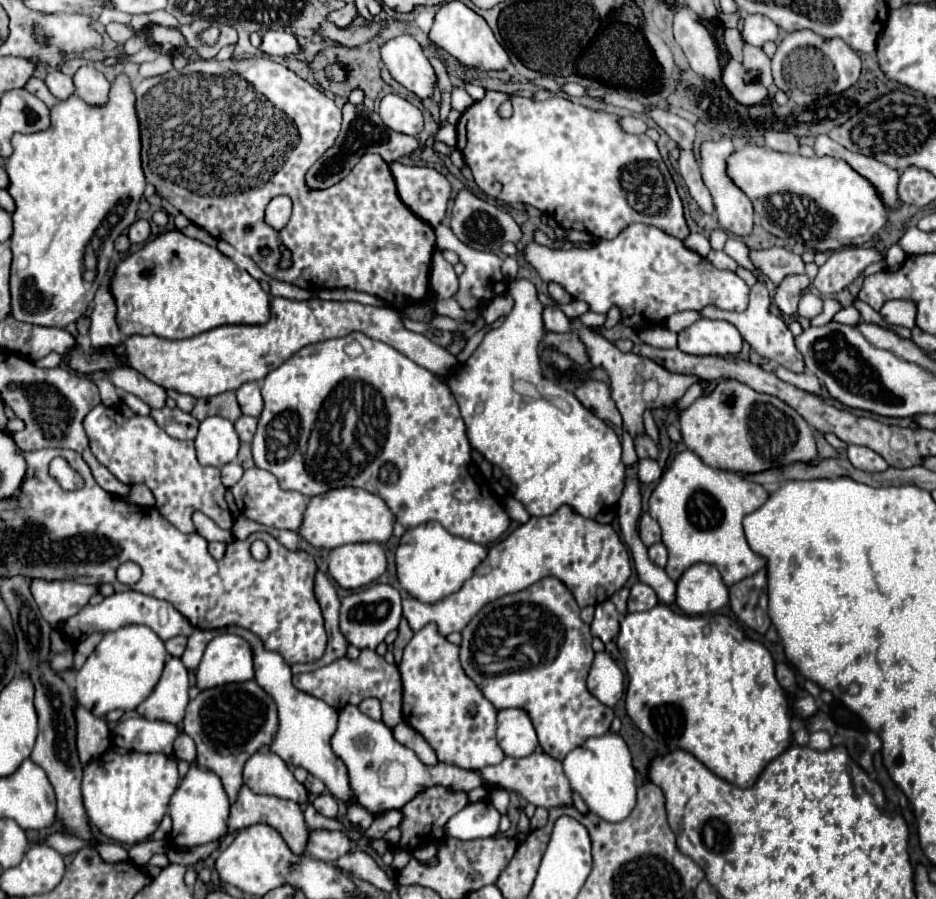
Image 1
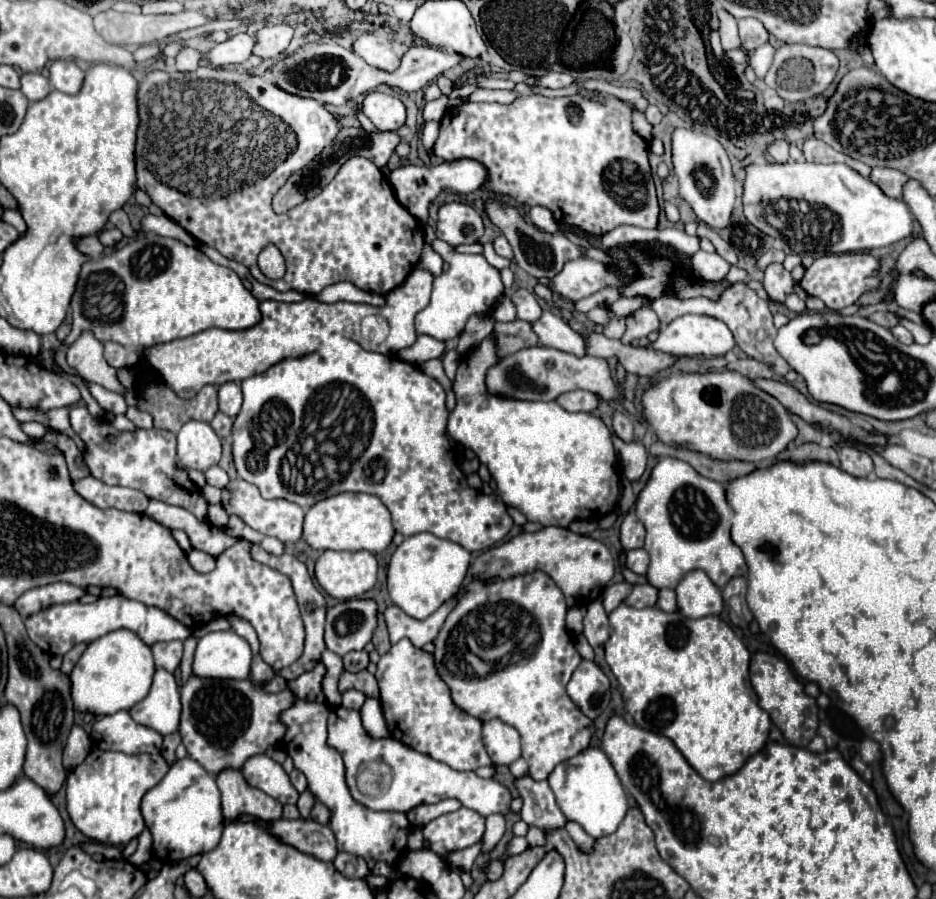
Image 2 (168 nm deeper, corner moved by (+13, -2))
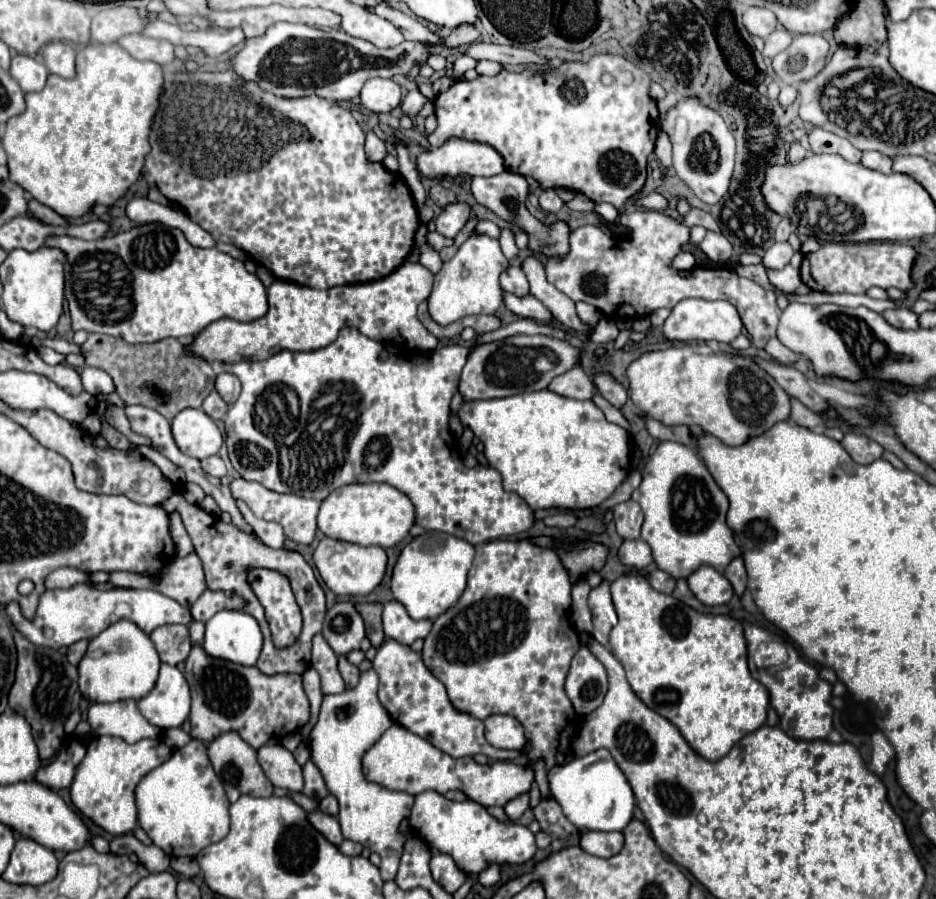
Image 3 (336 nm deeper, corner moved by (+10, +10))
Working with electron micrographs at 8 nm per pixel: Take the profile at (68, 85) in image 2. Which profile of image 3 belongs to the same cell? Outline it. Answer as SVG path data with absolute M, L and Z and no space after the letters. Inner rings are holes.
M49 42L43 52L45 66L49 68L49 72L61 78L73 78L77 74L75 56L77 56L75 48L65 42Z

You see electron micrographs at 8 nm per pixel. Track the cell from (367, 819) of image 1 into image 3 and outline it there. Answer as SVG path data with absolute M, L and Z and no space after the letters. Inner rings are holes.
M373 668L361 674L359 686L353 690L345 690L343 694L325 696L317 724L313 726L311 740L311 760L319 768L325 778L327 790L339 800L339 824L343 838L353 840L377 852L381 856L381 878L395 880L399 862L403 856L403 848L407 842L407 834L401 832L401 822L411 816L413 796L405 792L393 792L371 784L363 778L361 772L361 756L369 750L381 734L393 724L387 718L387 712L378 698L379 677ZM399 840L399 852L397 852Z

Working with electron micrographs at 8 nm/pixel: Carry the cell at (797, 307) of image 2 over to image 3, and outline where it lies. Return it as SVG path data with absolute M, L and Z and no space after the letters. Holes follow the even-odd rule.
M787 264L783 270L777 270L777 272L767 270L767 274L769 274L769 282L771 282L773 286L781 288L783 292L793 292L793 290L797 290L797 288L801 286L799 270L793 268L791 264Z

